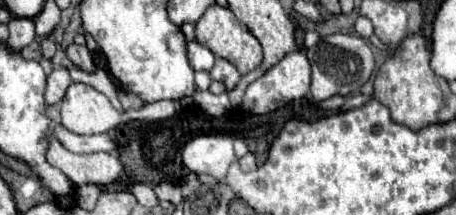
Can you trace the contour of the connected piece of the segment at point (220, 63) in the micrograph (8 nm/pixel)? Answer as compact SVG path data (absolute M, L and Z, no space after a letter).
M217 57L215 67L211 69L211 73L209 73L209 75L211 75L211 79L225 83L227 91L233 91L233 89L237 87L239 79L241 79L239 71L237 71L237 69L227 61L227 59L221 59L221 57Z

